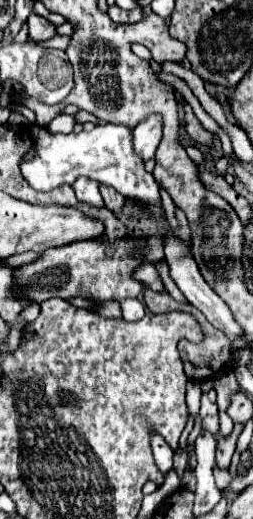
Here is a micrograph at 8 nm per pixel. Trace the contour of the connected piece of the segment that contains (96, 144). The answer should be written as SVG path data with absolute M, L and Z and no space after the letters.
M107 123L103 127L95 127L89 133L81 131L69 135L51 135L45 127L35 125L31 127L31 135L35 139L35 149L23 159L21 173L33 189L51 191L61 185L71 185L77 177L85 175L101 185L115 187L129 199L141 201L157 217L163 213L159 183L151 173L145 171L143 161L137 159L137 153L133 151L133 133L127 125Z

